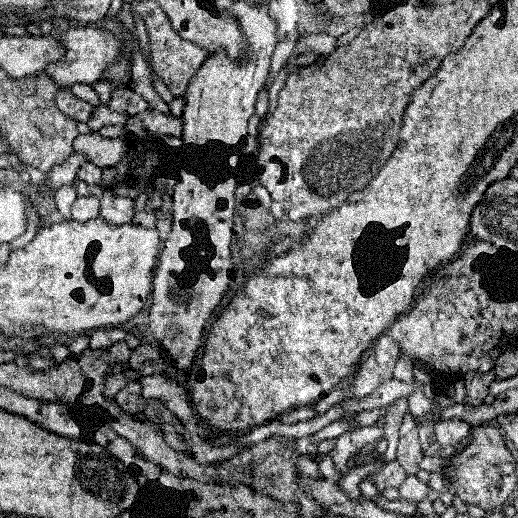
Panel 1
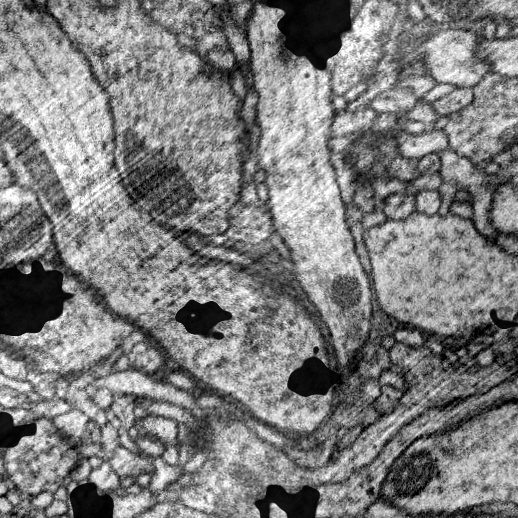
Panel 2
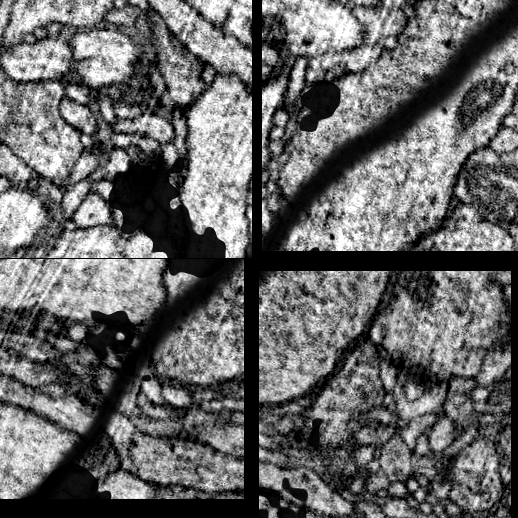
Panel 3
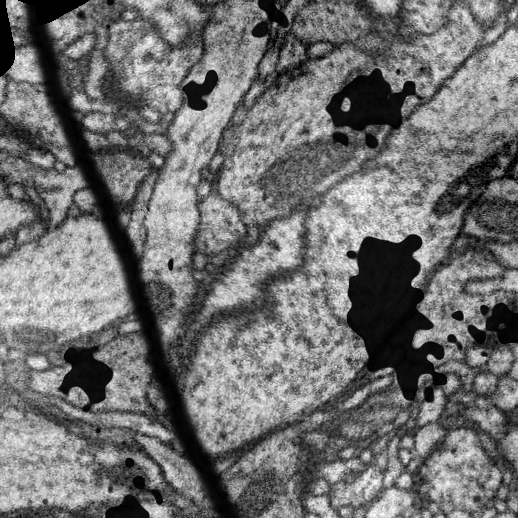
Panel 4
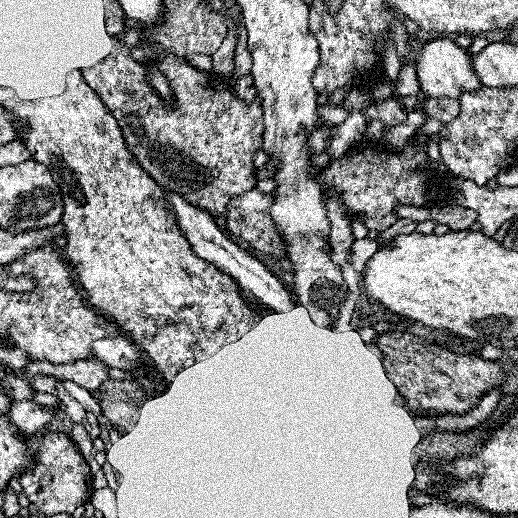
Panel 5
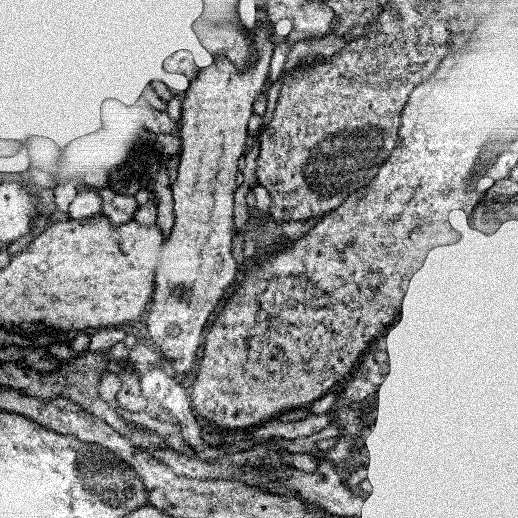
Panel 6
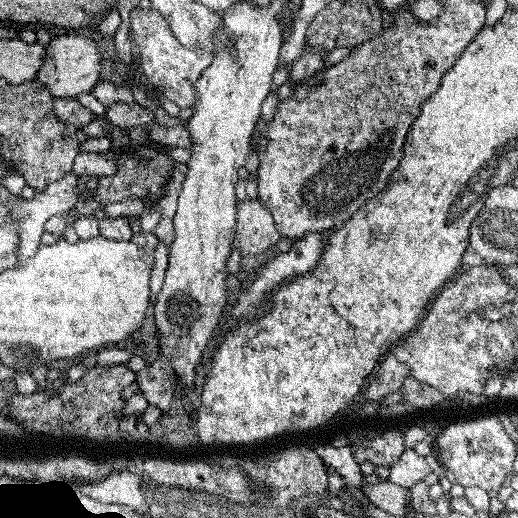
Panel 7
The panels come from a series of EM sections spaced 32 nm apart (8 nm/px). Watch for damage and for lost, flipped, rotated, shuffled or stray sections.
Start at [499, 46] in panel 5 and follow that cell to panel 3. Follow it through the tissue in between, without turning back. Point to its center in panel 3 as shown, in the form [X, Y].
[52, 59]

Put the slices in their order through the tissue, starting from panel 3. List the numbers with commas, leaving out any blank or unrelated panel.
3, 6, 1, 2, 7, 4, 5

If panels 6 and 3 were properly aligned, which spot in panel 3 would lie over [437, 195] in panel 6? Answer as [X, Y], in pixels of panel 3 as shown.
[415, 162]

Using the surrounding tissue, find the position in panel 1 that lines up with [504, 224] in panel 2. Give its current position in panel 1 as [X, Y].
[6, 233]

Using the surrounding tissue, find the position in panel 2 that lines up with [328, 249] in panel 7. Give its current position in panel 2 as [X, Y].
[176, 243]

